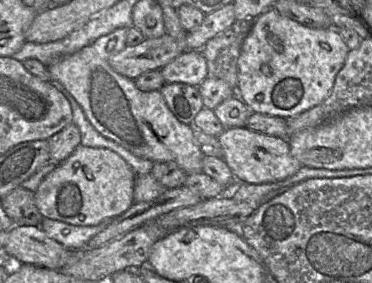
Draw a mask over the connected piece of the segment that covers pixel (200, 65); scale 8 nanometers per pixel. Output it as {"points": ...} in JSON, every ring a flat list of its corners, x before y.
{"points":[[201,50,186,51,160,69,166,83,199,86,207,78,207,63]]}

